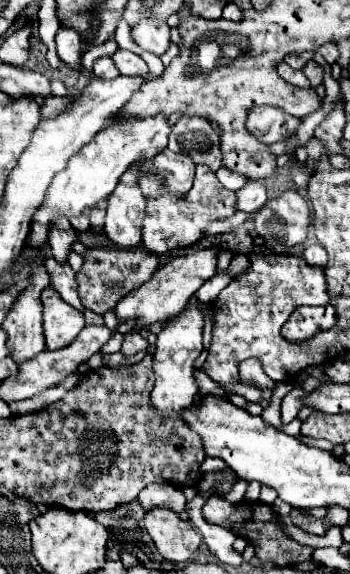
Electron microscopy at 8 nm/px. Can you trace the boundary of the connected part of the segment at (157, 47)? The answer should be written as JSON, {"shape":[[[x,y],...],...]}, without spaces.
{"shape":[[[141,20],[137,26],[131,28],[133,40],[143,48],[161,56],[171,46],[171,28],[167,22],[159,20]]]}

